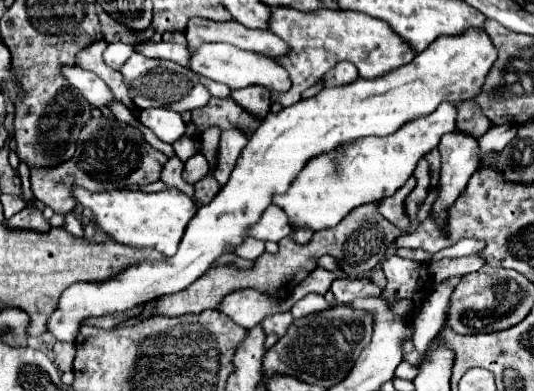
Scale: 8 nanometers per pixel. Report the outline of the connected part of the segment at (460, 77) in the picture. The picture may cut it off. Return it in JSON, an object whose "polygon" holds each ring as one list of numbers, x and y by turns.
{"polygon":[[469,29,465,35,435,39,435,43,411,63,389,71,389,75,381,75,379,79,359,77,355,83,343,87,325,87,309,99,283,107,279,113,269,113,239,155,227,185,209,205,199,207,197,215,191,219,179,243,179,251,165,261,165,271,157,271,157,261,145,261,129,265,123,273,105,281,73,283,63,291,55,313,47,319,47,333,57,341,73,343,83,321,89,317,115,315,183,291,199,279,227,247,235,249,247,237,249,227,255,225,261,219,261,213,271,205,271,195,285,193,311,157,327,153,343,141,369,135,391,135,403,127,403,123,433,113,443,101,459,103,479,95,485,75,495,59,497,49,489,35]]}

